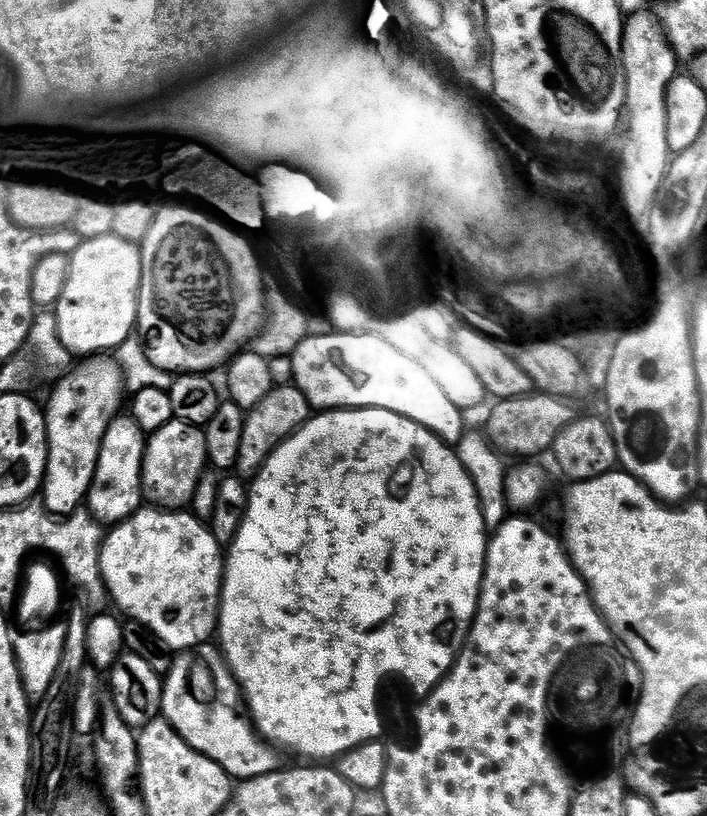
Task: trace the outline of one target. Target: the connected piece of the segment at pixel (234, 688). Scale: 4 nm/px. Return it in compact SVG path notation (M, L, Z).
M201 646L175 658L172 673L163 681L163 719L193 750L210 758L237 781L253 780L277 771L277 749L262 739L253 721L246 715L240 685L236 683L221 649Z

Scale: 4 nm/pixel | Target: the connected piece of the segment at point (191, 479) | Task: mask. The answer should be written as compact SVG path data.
M173 422L151 433L144 450L142 496L160 510L184 510L189 507L196 487L208 464L208 451L203 431L189 424Z

